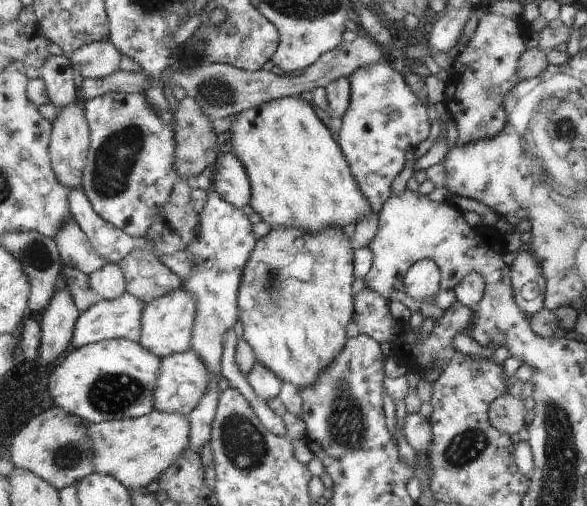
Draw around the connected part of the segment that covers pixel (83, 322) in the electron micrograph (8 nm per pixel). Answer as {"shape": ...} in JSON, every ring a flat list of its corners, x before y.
{"shape":[[126,292,126,294,121,295,116,300,100,300,96,306,92,306,90,310,84,311,79,316,75,326,74,340,72,340,72,350,74,351,103,340,126,338,140,342,143,335,145,306,144,300,140,300,139,297,130,292]]}

